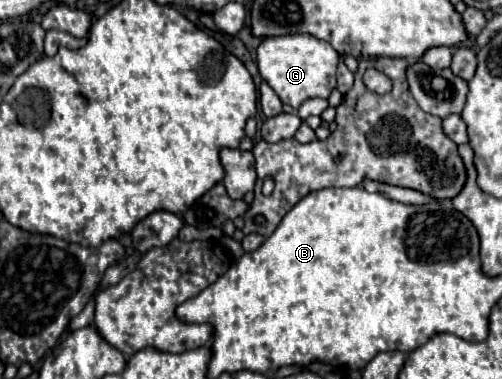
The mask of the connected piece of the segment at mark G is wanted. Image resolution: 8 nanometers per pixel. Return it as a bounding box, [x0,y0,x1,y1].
[258,35,340,109]

